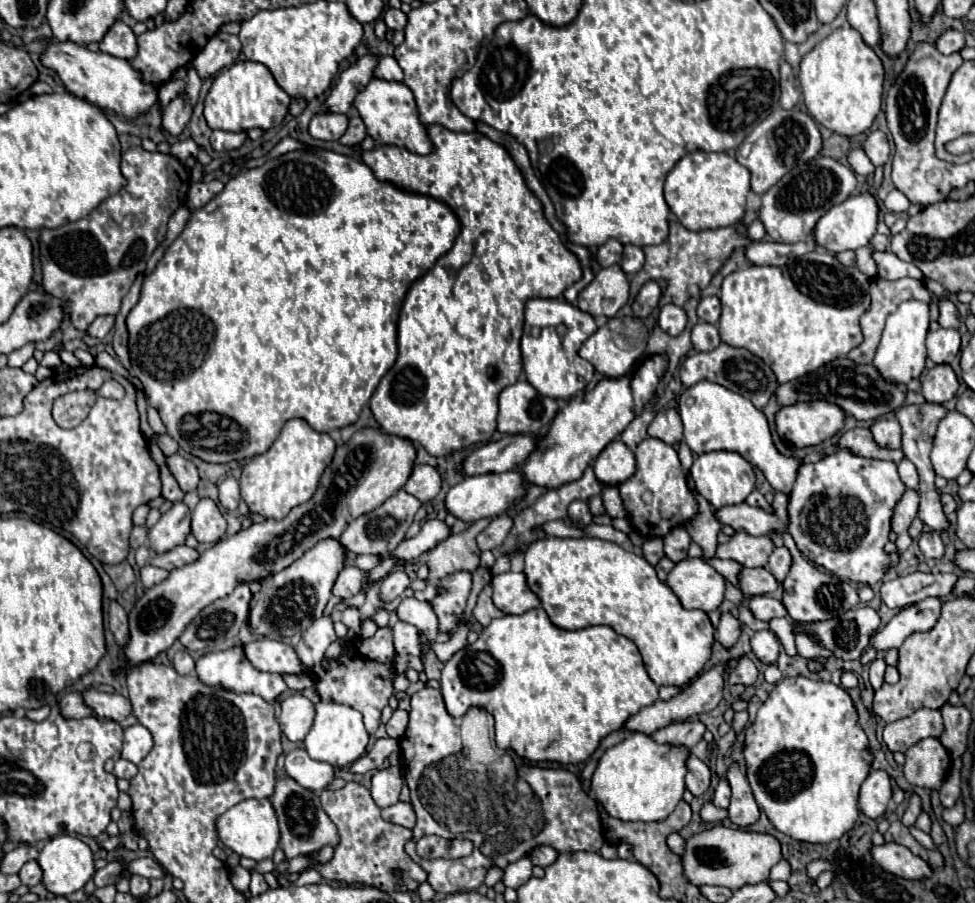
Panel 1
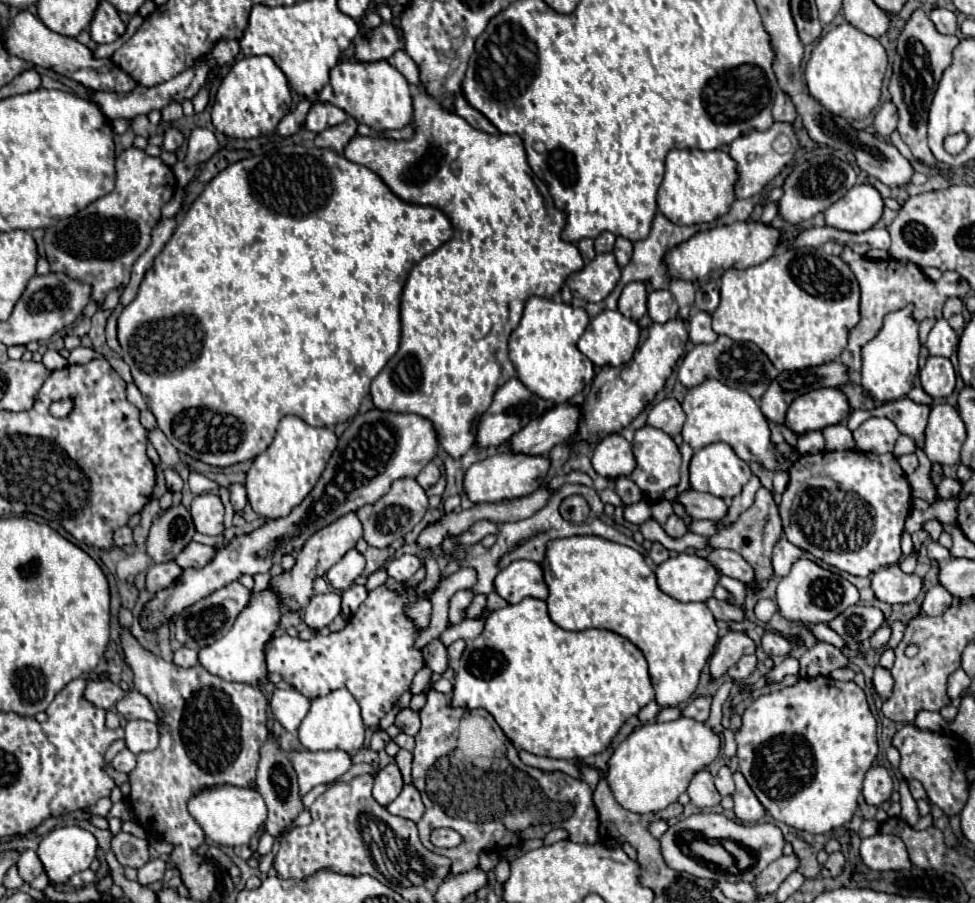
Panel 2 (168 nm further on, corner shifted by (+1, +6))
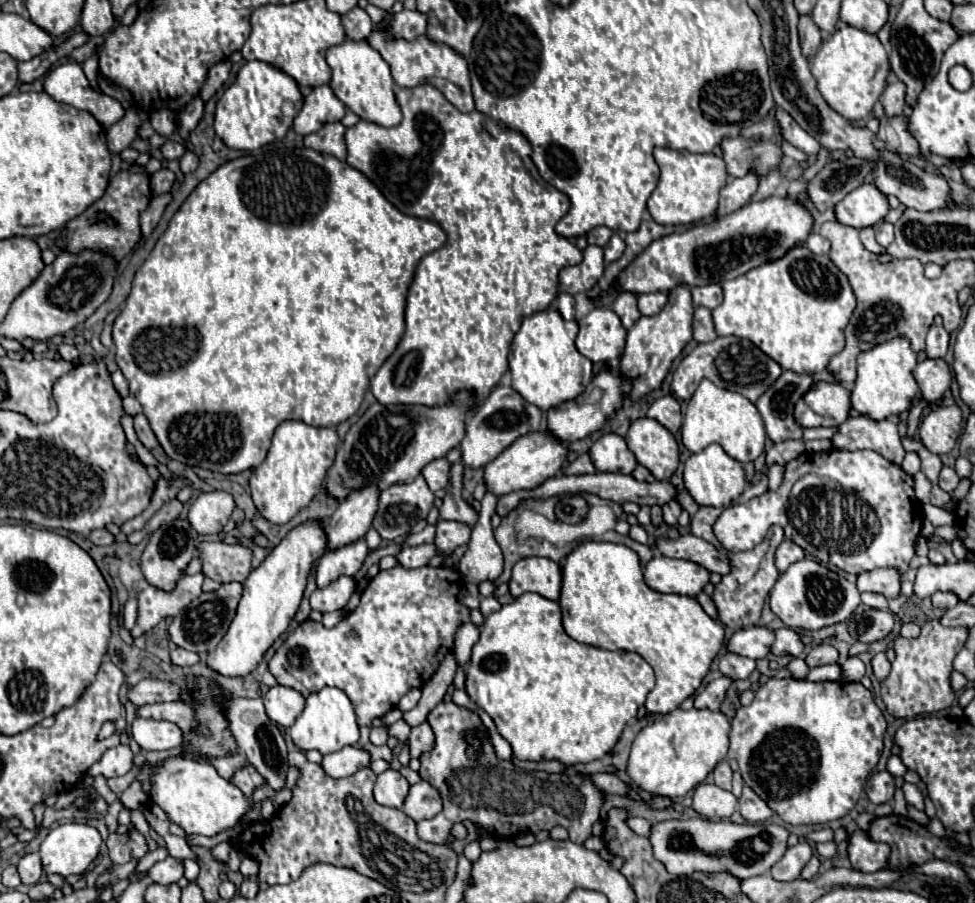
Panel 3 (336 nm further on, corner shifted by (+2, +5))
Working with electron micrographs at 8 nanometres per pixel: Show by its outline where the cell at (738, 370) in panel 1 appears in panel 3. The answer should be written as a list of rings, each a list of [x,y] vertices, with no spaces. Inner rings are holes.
[[[717,337],[715,341],[699,343],[689,355],[683,357],[683,361],[679,363],[679,367],[673,373],[671,389],[673,389],[675,397],[689,401],[691,395],[695,393],[699,381],[709,379],[717,387],[741,393],[749,401],[755,403],[771,387],[771,383],[775,383],[775,379],[779,379],[781,373],[783,373],[783,369],[779,367],[779,363],[775,363],[771,357],[767,357],[751,341],[739,339],[739,337]]]

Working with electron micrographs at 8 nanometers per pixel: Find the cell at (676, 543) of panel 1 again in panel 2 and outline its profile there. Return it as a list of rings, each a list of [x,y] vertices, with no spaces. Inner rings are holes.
[[[672,514],[672,516],[666,520],[664,530],[666,530],[666,534],[672,536],[672,538],[682,538],[682,536],[688,532],[684,520],[680,520],[676,514]]]

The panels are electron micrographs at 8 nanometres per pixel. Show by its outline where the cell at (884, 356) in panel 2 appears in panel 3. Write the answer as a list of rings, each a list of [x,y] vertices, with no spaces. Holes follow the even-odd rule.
[[[893,339],[881,343],[879,347],[873,347],[871,351],[863,351],[857,357],[857,381],[851,395],[853,409],[873,421],[899,417],[901,413],[909,411],[915,395],[919,393],[917,381],[913,379],[915,365],[917,355],[915,351],[911,351],[905,339]]]

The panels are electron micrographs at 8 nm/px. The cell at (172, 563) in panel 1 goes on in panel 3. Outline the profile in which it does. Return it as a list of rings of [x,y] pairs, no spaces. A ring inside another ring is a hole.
[[[201,541],[199,543],[203,559],[203,575],[217,581],[243,583],[251,573],[251,549],[245,545],[227,545],[223,541]]]

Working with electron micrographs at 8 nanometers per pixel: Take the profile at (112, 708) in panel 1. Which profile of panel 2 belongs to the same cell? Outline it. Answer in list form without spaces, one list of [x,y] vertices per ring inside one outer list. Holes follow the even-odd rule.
[[[128,690],[126,696],[122,700],[118,700],[116,710],[126,720],[150,720],[150,722],[156,722],[156,712],[152,710],[152,704],[136,690]]]

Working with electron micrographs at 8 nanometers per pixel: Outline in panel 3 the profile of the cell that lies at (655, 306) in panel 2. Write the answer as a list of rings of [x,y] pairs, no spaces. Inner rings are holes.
[[[643,293],[643,295],[637,295],[637,303],[639,303],[641,315],[657,315],[667,303],[667,293]]]

